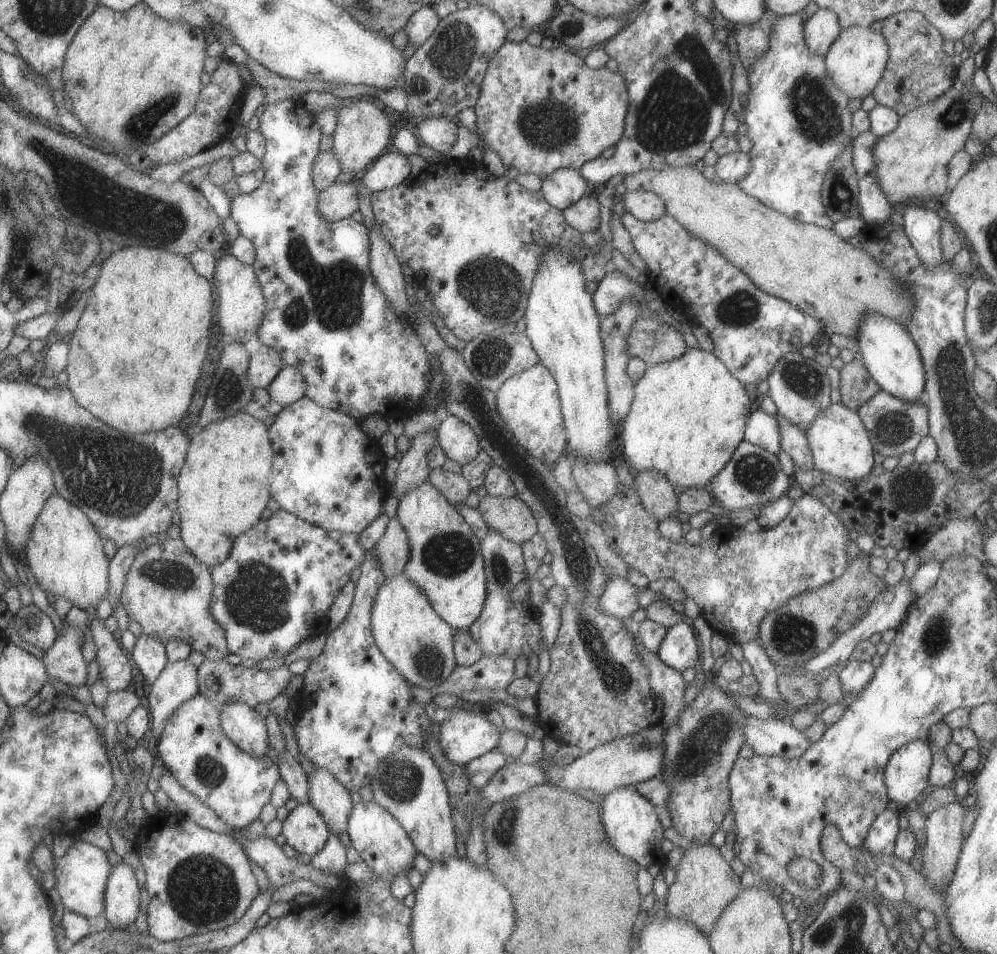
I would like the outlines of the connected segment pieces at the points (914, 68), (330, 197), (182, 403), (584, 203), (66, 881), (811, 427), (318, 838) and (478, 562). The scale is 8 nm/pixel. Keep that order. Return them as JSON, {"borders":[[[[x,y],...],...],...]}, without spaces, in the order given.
{"borders":[[[[902,11],[884,21],[881,34],[889,48],[884,74],[872,94],[878,105],[892,108],[898,116],[943,96],[957,78],[953,58],[944,52],[944,36],[917,11]]],[[[355,181],[332,184],[319,192],[318,212],[328,220],[336,222],[351,217],[359,210],[361,195]]],[[[153,247],[124,248],[124,250],[116,252],[116,254],[112,254],[104,262],[104,266],[94,272],[94,277],[95,284],[91,287],[90,294],[88,294],[88,302],[84,306],[82,317],[78,322],[76,331],[68,339],[70,351],[68,354],[68,366],[65,369],[68,373],[67,388],[72,392],[73,398],[81,408],[90,410],[96,418],[106,422],[107,426],[124,434],[162,432],[162,430],[179,426],[186,412],[188,412],[188,408],[190,408],[194,388],[196,388],[196,382],[198,382],[198,378],[202,374],[208,344],[210,344],[214,301],[214,298],[212,298],[212,292],[214,292],[212,282],[199,276],[194,271],[186,255],[175,254],[168,250]]],[[[584,196],[562,210],[566,224],[580,233],[598,231],[601,223],[600,204],[596,196]]],[[[84,840],[74,842],[55,868],[55,888],[62,896],[65,909],[80,914],[88,920],[94,920],[105,912],[104,890],[106,890],[111,869],[106,851],[97,848],[94,844],[84,842]]],[[[831,403],[828,408],[820,410],[820,414],[816,414],[816,420],[808,424],[808,430],[804,434],[808,448],[812,450],[814,469],[840,480],[861,480],[871,474],[876,452],[857,411],[846,408],[842,403]]],[[[310,802],[298,804],[283,822],[287,844],[299,854],[314,857],[321,852],[330,836],[328,824]]],[[[430,480],[420,482],[402,496],[397,518],[410,540],[410,560],[404,574],[424,592],[438,616],[454,632],[469,629],[482,614],[488,596],[480,541],[472,528]]]]}

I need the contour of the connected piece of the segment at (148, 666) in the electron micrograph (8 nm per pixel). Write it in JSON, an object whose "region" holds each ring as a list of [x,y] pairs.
{"region":[[[142,634],[132,651],[133,661],[144,675],[147,688],[149,688],[166,668],[168,663],[165,654],[165,645],[158,642],[150,634]]]}

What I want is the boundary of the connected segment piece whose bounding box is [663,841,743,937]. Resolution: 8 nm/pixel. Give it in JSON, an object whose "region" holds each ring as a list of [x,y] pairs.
{"region":[[[687,841],[682,844],[686,844],[687,849],[675,867],[676,878],[674,884],[669,887],[663,913],[668,918],[682,918],[696,924],[696,928],[700,928],[700,932],[704,932],[708,937],[716,926],[720,914],[724,912],[724,908],[734,900],[734,896],[738,896],[738,892],[741,892],[743,887],[741,878],[736,876],[731,864],[722,857],[720,848],[716,848],[710,842],[691,843],[691,846],[687,846]]]}

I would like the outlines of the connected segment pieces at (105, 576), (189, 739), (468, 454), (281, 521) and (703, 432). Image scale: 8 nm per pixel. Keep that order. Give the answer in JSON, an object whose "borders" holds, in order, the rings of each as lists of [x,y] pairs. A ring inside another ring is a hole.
{"borders":[[[[55,491],[48,496],[38,520],[32,526],[23,557],[28,559],[36,582],[47,594],[66,598],[81,610],[96,609],[109,590],[109,562],[104,552],[104,541],[94,524],[72,502]]],[[[198,694],[182,702],[166,720],[161,738],[153,750],[164,761],[164,765],[188,793],[198,797],[232,829],[244,830],[260,816],[265,805],[271,803],[274,786],[281,779],[279,767],[270,756],[252,756],[240,750],[224,734],[220,724],[220,708],[217,704]]],[[[444,415],[437,429],[438,445],[444,450],[446,457],[456,461],[462,467],[473,461],[482,448],[478,436],[472,428],[455,415]]],[[[279,509],[274,512],[268,520],[260,520],[257,524],[254,524],[250,530],[246,530],[244,534],[238,536],[232,551],[227,560],[224,560],[222,564],[218,564],[211,568],[211,576],[213,579],[213,596],[211,603],[211,614],[217,624],[220,624],[220,628],[224,630],[224,636],[227,640],[227,648],[230,653],[242,657],[242,659],[252,659],[254,661],[270,660],[272,658],[285,658],[299,648],[304,641],[310,639],[312,636],[318,636],[327,634],[328,624],[328,612],[333,606],[336,596],[340,594],[340,590],[346,586],[351,580],[351,572],[357,566],[361,566],[366,557],[366,551],[360,546],[359,534],[346,534],[338,531],[326,531],[318,525],[312,525],[296,516]]],[[[686,348],[680,358],[648,365],[634,386],[630,413],[619,434],[618,449],[634,470],[656,470],[677,490],[708,488],[712,478],[728,464],[736,446],[744,441],[744,428],[755,403],[746,388],[722,364],[711,350]]]]}

